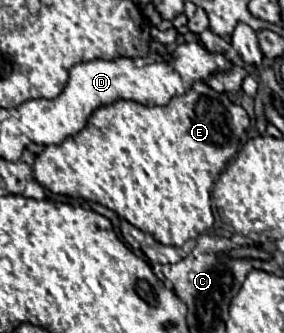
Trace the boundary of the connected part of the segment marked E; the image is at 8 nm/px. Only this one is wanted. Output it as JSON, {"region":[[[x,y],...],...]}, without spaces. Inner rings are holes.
{"region":[[[196,82],[186,94],[182,96],[174,96],[166,106],[144,106],[132,100],[116,100],[114,104],[108,106],[100,106],[92,112],[92,116],[88,118],[86,126],[78,134],[70,136],[61,144],[46,146],[34,160],[34,178],[48,188],[54,194],[64,194],[64,196],[80,196],[84,200],[90,202],[98,202],[110,210],[114,210],[118,216],[123,220],[128,220],[132,226],[150,232],[158,242],[168,244],[168,246],[182,246],[186,240],[198,238],[200,234],[204,234],[212,224],[214,224],[214,216],[212,216],[212,204],[210,204],[210,190],[212,184],[216,182],[216,178],[220,176],[220,170],[228,164],[228,160],[238,152],[240,148],[240,138],[246,132],[250,124],[250,118],[246,114],[246,110],[234,102],[230,102],[230,98],[226,94],[218,94],[214,92],[210,86],[206,86],[204,82]]]}

